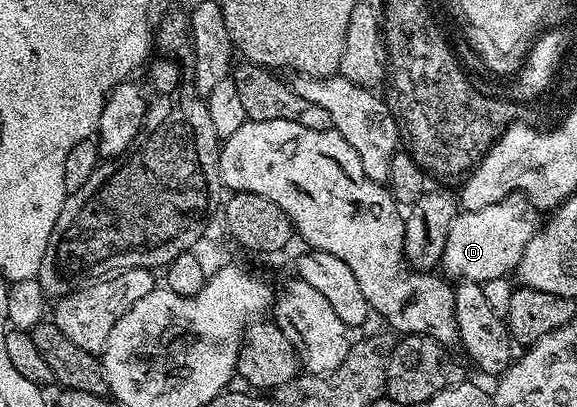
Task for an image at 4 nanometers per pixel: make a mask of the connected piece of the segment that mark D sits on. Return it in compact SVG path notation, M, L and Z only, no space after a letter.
M513 195L496 205L482 207L482 211L457 212L454 223L450 223L446 247L439 264L443 276L456 283L483 283L490 279L508 277L522 259L526 243L530 243L534 232L534 224L527 217L528 209L530 202L527 196Z

